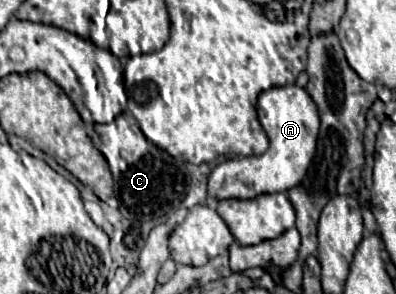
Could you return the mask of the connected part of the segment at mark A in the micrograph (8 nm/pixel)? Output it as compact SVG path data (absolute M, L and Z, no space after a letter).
M297 85L273 87L259 95L259 121L271 141L269 149L259 157L241 157L217 165L207 183L207 193L213 199L253 199L261 193L283 193L297 187L315 155L319 115L315 103L305 89Z

